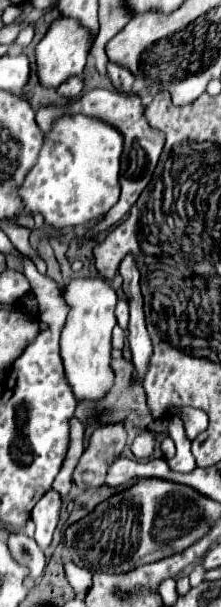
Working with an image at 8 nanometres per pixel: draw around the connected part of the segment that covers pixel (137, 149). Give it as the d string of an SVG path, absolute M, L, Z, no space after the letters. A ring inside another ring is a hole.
M93 89L89 93L85 93L81 99L69 103L69 105L41 105L35 113L35 121L39 125L41 131L47 131L53 123L53 117L61 117L65 113L83 113L89 117L97 117L103 119L105 123L117 127L123 137L125 137L125 147L123 147L123 163L121 163L121 197L119 201L109 209L109 213L103 217L103 221L99 221L93 229L89 229L81 241L89 241L99 235L101 231L111 229L113 225L117 225L127 213L129 209L135 205L135 201L139 199L141 191L149 185L151 175L155 171L157 159L161 155L163 143L165 143L165 135L161 135L161 131L149 127L145 113L143 113L143 105L137 93L121 93L121 91L105 91L105 89Z

